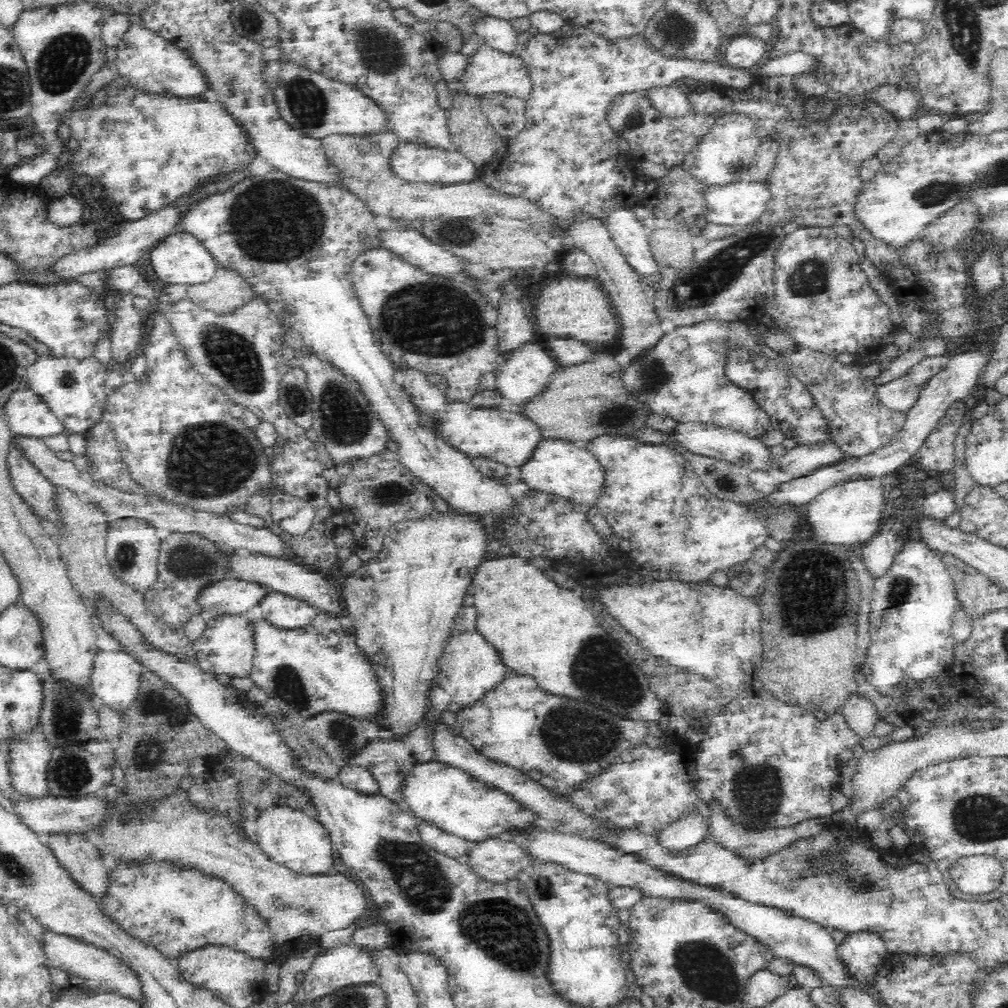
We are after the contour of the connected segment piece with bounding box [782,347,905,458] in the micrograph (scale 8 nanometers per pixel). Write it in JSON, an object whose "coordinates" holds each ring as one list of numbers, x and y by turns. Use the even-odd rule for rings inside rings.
{"coordinates":[[798,347,796,352,782,356,789,371,808,389,820,409,828,435,838,442,847,458,860,458,886,446,904,424,905,413,894,412,874,396,876,384,860,375,858,365,843,365,831,357,808,348]]}

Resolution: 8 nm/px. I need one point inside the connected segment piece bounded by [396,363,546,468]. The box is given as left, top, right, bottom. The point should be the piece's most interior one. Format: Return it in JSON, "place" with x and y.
{"place":[510,437]}

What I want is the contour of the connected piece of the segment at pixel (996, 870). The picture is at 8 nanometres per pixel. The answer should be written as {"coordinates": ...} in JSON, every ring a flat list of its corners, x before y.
{"coordinates":[[987,854,966,856,949,870,958,888,966,893,994,893,1002,886,1006,867,1000,859]]}

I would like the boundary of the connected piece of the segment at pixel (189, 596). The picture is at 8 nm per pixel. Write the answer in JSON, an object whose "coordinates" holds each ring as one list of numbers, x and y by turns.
{"coordinates":[[170,531,160,541,156,557,156,578,142,591,148,612,161,618,172,628,183,627,192,616,202,614,200,594,228,578,234,578,234,562,239,550,224,546,194,531]]}

